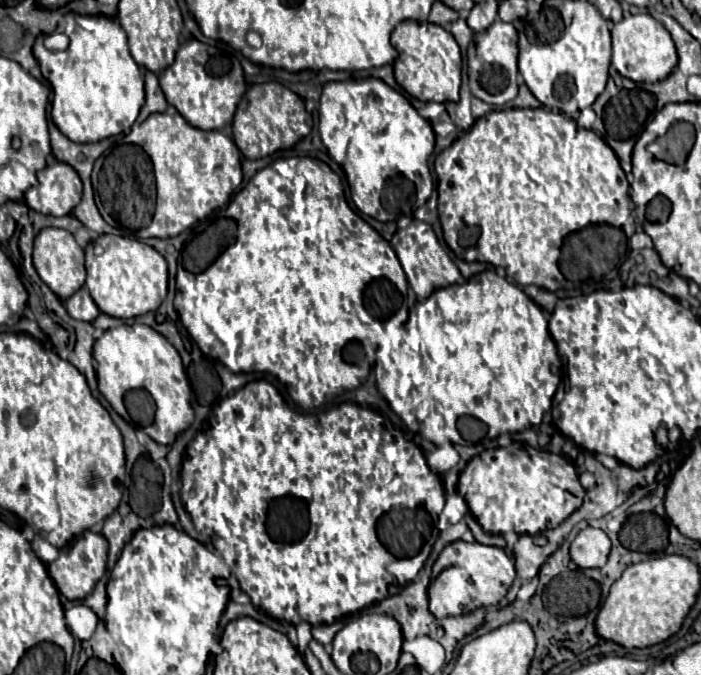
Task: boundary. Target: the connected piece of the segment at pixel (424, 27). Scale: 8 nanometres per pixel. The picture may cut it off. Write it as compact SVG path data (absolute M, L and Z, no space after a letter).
M403 20L395 26L393 34L391 34L391 44L397 48L399 56L395 60L395 80L399 86L405 88L405 92L409 92L411 96L415 96L417 100L425 100L425 102L457 102L459 100L459 86L461 86L461 50L455 44L455 38L443 30L437 24L431 22L423 22L419 24L417 20Z

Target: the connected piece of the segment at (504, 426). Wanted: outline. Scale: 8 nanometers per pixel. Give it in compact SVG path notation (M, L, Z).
M485 270L475 276L477 276L477 282L469 280L463 284L451 284L447 288L439 288L425 302L419 302L413 308L407 307L405 324L387 324L387 330L383 330L383 324L365 324L367 340L371 340L371 344L375 344L373 372L378 391L385 396L385 400L391 404L391 408L401 416L401 420L407 424L409 430L419 432L425 440L429 440L437 446L441 446L441 444L477 444L485 436L497 438L499 434L505 434L505 432L513 434L513 432L521 432L531 426L537 426L537 424L541 424L543 414L551 408L551 398L559 386L559 374L553 368L561 360L557 358L557 346L547 330L547 320L545 320L541 308L519 286L507 282L504 277L498 276L493 270Z

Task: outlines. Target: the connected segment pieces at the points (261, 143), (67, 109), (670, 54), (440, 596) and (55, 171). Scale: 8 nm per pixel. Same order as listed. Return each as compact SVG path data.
M279 82L255 84L245 92L245 96L241 98L241 102L237 106L237 112L235 112L233 119L233 141L237 144L237 148L243 152L245 158L255 160L255 158L269 156L281 148L283 150L291 148L295 142L299 142L301 138L305 138L311 132L311 124L313 124L311 114L305 110L303 100L295 92L291 92Z
M69 12L61 18L55 32L69 36L69 46L63 52L51 52L43 46L43 36L37 36L33 54L41 66L41 74L53 88L51 118L55 126L79 144L99 142L115 134L127 134L145 104L143 74L133 60L127 36L121 24L109 16L89 16Z
M635 14L623 18L611 28L613 38L613 58L611 64L621 76L631 78L633 82L659 82L671 74L677 64L675 44L669 32L649 14Z
M451 542L443 548L433 564L433 576L429 584L429 610L435 618L461 616L479 606L497 604L515 580L514 559L503 548L483 546L479 542Z
M53 162L51 166L37 172L39 184L25 192L25 202L29 208L49 214L67 216L81 200L81 178L65 162Z

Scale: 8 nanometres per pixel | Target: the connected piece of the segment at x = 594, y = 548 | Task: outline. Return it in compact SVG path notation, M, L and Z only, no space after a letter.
M587 526L571 542L571 560L579 568L601 568L607 562L611 540L601 528Z

